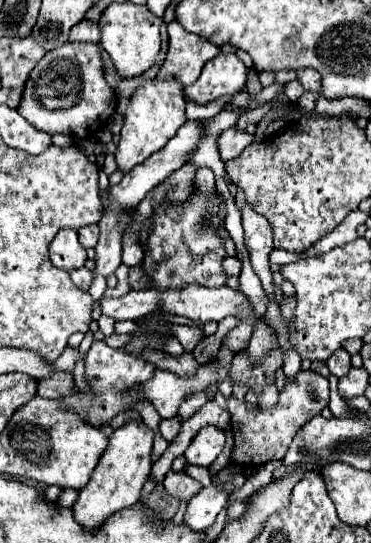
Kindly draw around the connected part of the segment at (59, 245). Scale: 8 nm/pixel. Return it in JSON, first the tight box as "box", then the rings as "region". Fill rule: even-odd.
{"box":[50,228,86,270],"region":[[[64,228],[56,234],[56,238],[50,244],[50,260],[54,266],[62,270],[74,270],[84,266],[86,248],[80,246],[76,230]]]}

